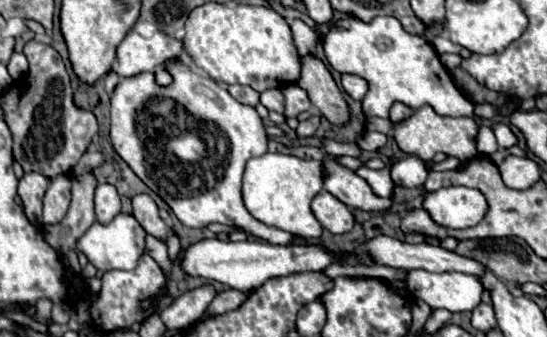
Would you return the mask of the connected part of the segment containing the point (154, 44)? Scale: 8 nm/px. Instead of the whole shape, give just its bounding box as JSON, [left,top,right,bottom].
[116,31,182,85]

